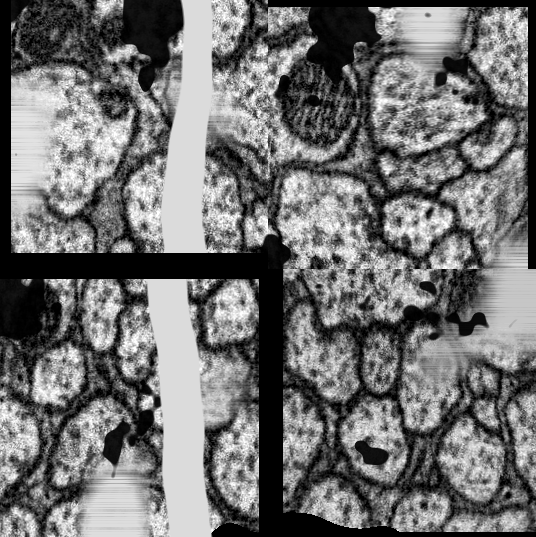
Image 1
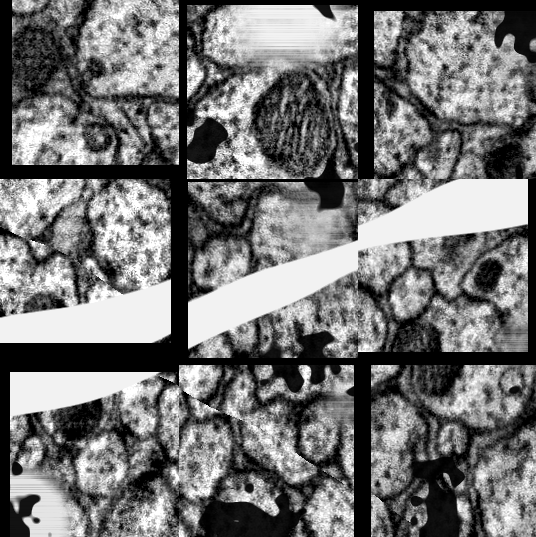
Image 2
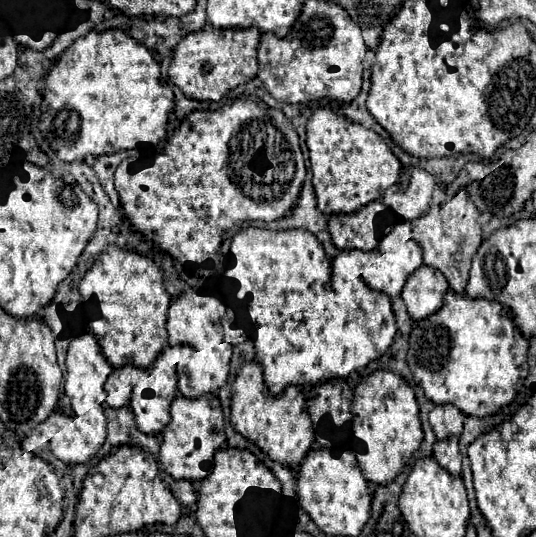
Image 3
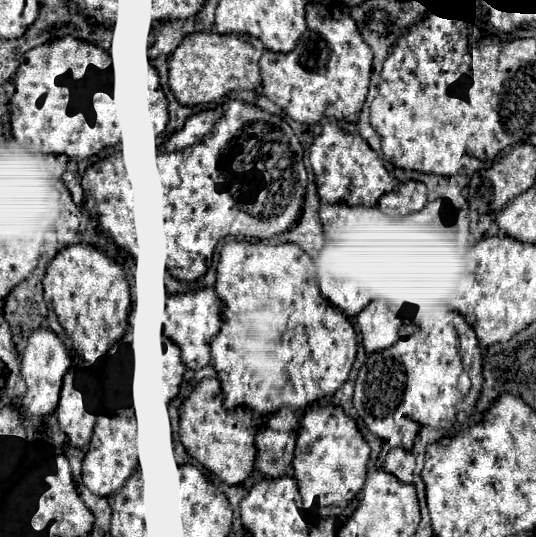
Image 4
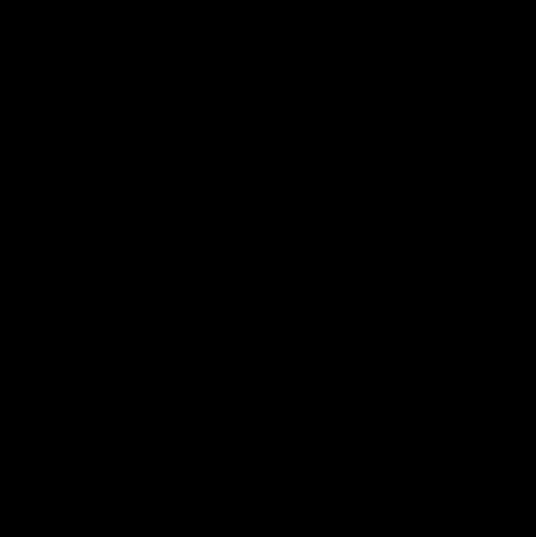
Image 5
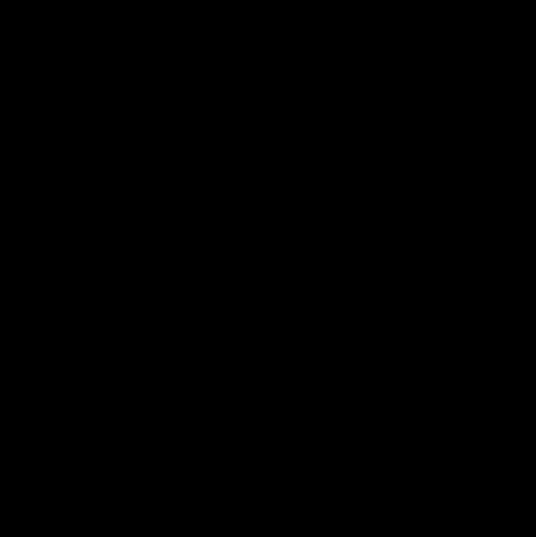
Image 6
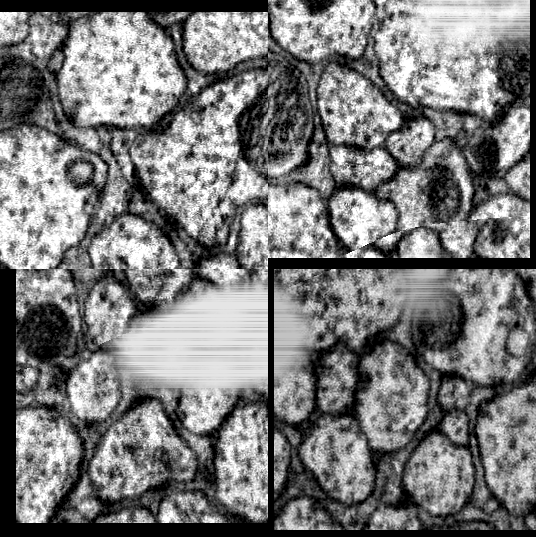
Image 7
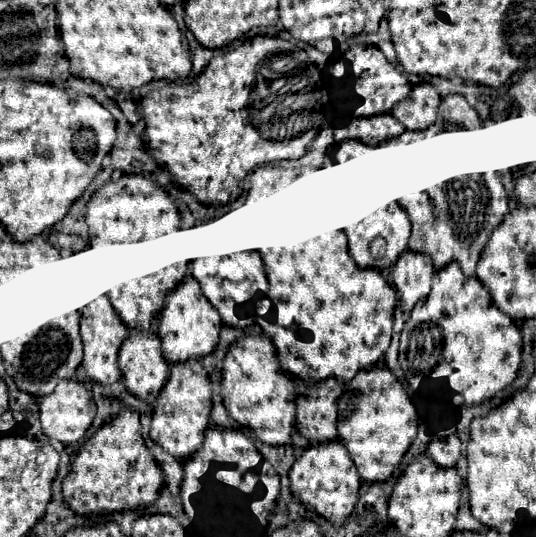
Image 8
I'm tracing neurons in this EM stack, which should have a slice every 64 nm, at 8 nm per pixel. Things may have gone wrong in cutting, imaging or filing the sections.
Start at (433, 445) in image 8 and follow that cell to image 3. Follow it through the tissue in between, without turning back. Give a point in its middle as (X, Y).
(446, 453)

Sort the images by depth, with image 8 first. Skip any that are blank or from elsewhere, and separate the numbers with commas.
8, 4, 7, 2, 1, 3

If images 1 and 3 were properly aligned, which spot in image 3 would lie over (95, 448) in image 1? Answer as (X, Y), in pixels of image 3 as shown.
(118, 499)

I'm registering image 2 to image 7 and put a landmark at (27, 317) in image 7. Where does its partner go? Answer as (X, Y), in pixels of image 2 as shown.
(25, 303)

